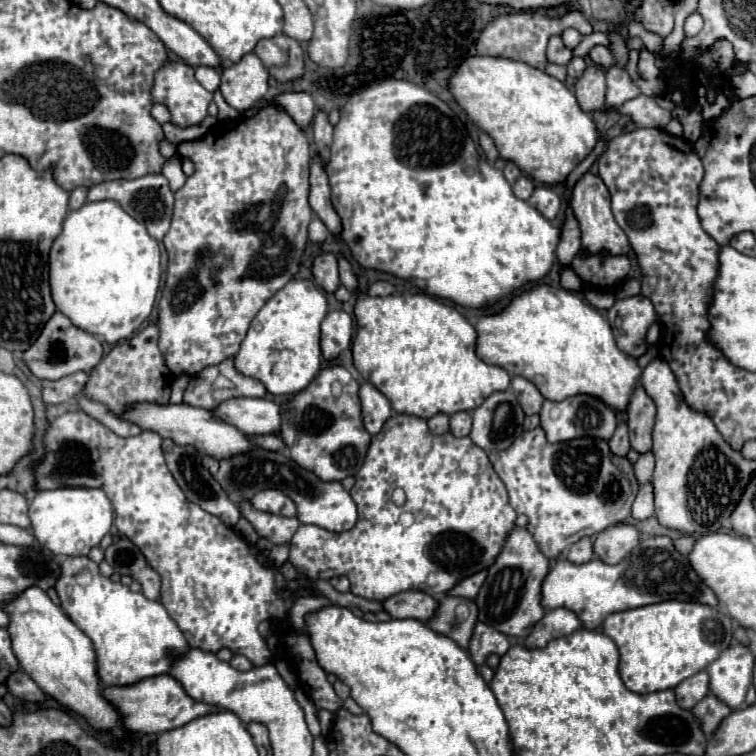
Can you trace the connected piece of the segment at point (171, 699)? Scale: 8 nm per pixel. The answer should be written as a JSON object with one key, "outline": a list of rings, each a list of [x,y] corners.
{"outline":[[[167,674],[145,678],[131,686],[107,686],[103,688],[103,698],[117,708],[117,712],[121,714],[121,722],[127,730],[141,734],[161,734],[215,710],[215,706],[211,704],[189,698],[183,686]]]}

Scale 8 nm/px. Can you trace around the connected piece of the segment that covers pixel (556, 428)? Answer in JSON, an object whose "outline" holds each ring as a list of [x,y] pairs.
{"outline":[[[577,394],[577,396],[565,398],[561,402],[545,400],[539,416],[541,416],[541,428],[547,432],[549,442],[567,442],[567,440],[581,438],[581,436],[609,440],[617,428],[615,410],[611,406],[607,406],[603,400],[589,396],[589,394]]]}

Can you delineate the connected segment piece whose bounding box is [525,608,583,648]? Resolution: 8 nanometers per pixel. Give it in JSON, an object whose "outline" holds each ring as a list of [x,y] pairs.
{"outline":[[[567,608],[547,610],[543,620],[539,620],[539,624],[535,624],[531,634],[525,638],[525,646],[527,648],[543,648],[549,640],[567,636],[567,634],[579,630],[581,626],[583,624],[575,616],[575,612],[571,612]]]}

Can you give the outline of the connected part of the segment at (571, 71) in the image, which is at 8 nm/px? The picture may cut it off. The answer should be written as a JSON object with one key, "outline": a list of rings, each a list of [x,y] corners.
{"outline":[[[575,56],[575,58],[569,62],[569,66],[567,66],[567,74],[569,74],[569,78],[579,78],[579,76],[583,74],[585,66],[587,66],[585,60],[579,58],[579,56]]]}

